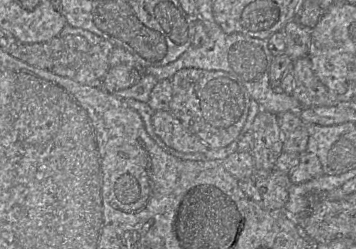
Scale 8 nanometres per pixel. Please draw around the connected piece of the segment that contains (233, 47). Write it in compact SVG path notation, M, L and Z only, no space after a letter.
M216 22L211 24L204 24L208 31L208 40L205 44L203 44L200 47L191 46L177 60L167 65L152 66L147 67L146 69L141 69L142 76L137 83L135 83L129 88L121 89L111 94L115 95L120 99L124 99L125 103L129 107L131 107L139 113L143 120L146 132L148 133L150 138L160 148L162 148L165 152L169 153L170 155L182 160L189 161L223 161L230 154L237 151L239 143L238 138L235 139L228 146L223 148L208 149L204 153L182 153L166 145L156 135L152 126L152 115L155 111L153 111L153 109L146 102L139 101L139 98L143 98L146 96L146 89L148 88L148 85L152 85L152 75L160 81L164 79L171 80L171 78L177 71L184 68L198 68L210 71L225 71L238 78L247 89L251 98L256 100L260 104L262 109L265 111L274 114L294 112L298 113L299 115L299 111L303 109L303 107L300 104L300 102L293 97L292 94L288 94L282 91L276 91L272 87L270 83L270 66L274 56L272 55L269 49L267 40L251 37L240 33L226 34Z

